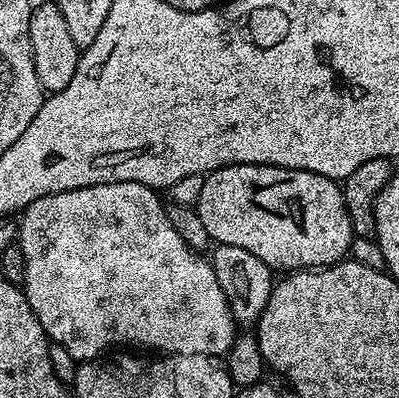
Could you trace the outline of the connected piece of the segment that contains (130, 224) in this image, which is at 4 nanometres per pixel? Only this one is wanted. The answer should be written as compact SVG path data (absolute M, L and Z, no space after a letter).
M100 183L99 185L91 185L83 189L75 189L74 191L64 191L63 193L51 193L47 197L39 197L39 201L35 201L31 206L26 207L19 219L19 246L22 251L23 261L25 262L25 280L23 282L23 290L27 301L31 305L31 309L35 313L35 317L39 321L39 325L43 325L46 336L56 346L67 349L67 353L71 353L71 357L75 357L79 361L93 361L98 357L104 356L108 347L113 347L116 343L134 343L137 347L150 347L153 353L168 353L171 355L207 355L210 357L221 357L228 352L235 338L235 324L233 321L233 310L229 308L227 297L223 293L223 289L219 285L219 277L215 277L215 269L212 262L208 258L202 257L198 252L193 251L183 241L183 237L179 237L179 233L175 229L175 225L171 225L169 213L166 204L161 204L161 199L156 190L142 183Z

